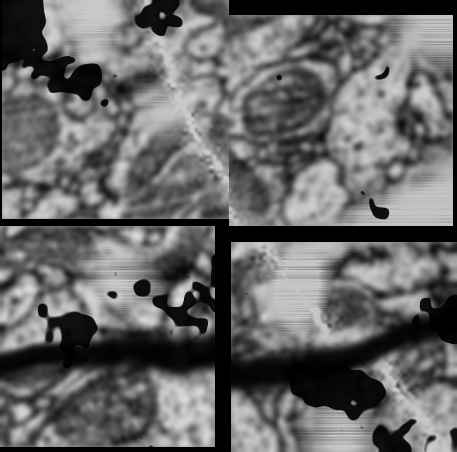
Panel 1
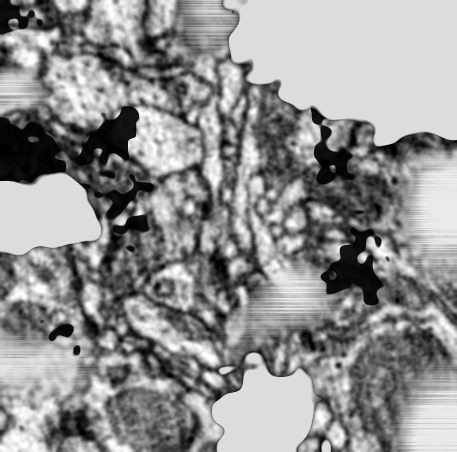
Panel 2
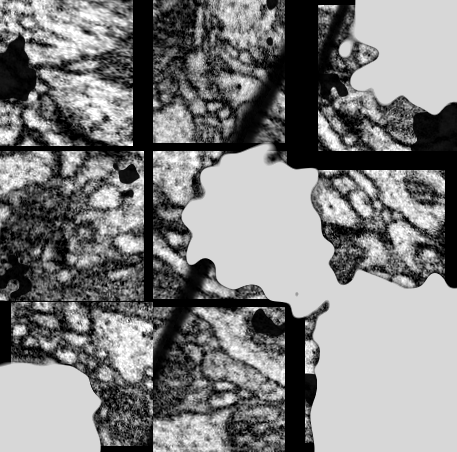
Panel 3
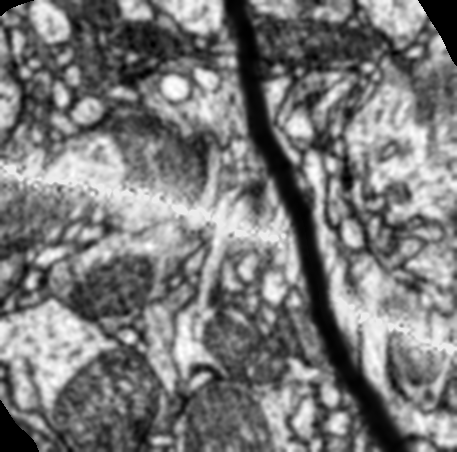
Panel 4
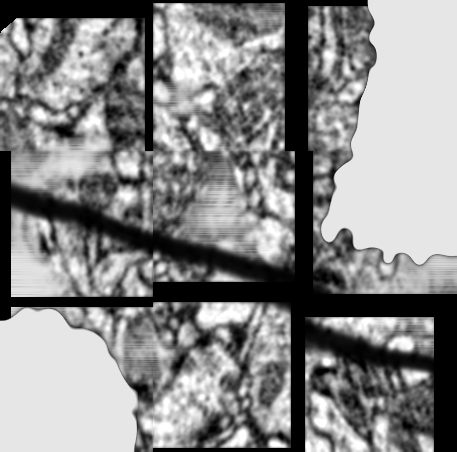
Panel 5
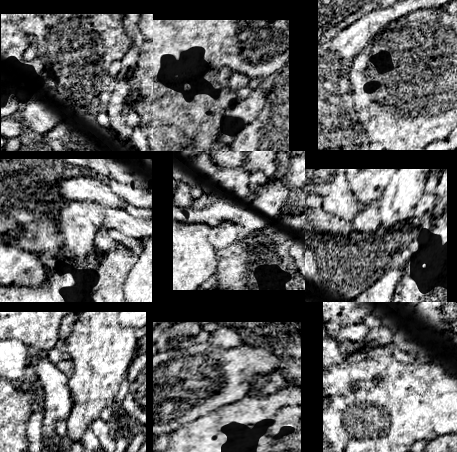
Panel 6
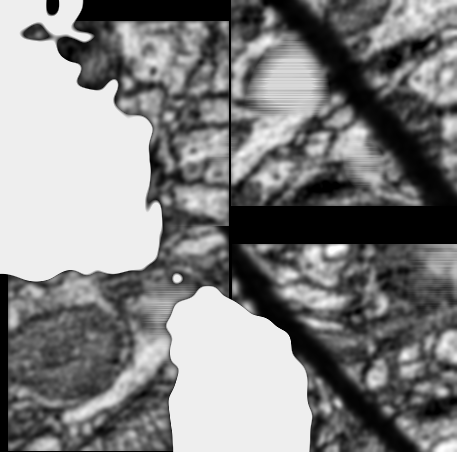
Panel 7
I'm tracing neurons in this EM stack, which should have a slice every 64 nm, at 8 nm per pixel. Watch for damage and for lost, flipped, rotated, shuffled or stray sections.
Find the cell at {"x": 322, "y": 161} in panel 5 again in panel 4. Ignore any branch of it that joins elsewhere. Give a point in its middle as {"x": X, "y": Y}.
{"x": 193, "y": 264}

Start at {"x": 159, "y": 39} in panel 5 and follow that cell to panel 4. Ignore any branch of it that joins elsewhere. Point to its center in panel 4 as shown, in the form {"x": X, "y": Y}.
{"x": 337, "y": 422}

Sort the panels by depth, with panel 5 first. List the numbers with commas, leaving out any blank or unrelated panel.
5, 1, 6, 2, 7, 3, 4

